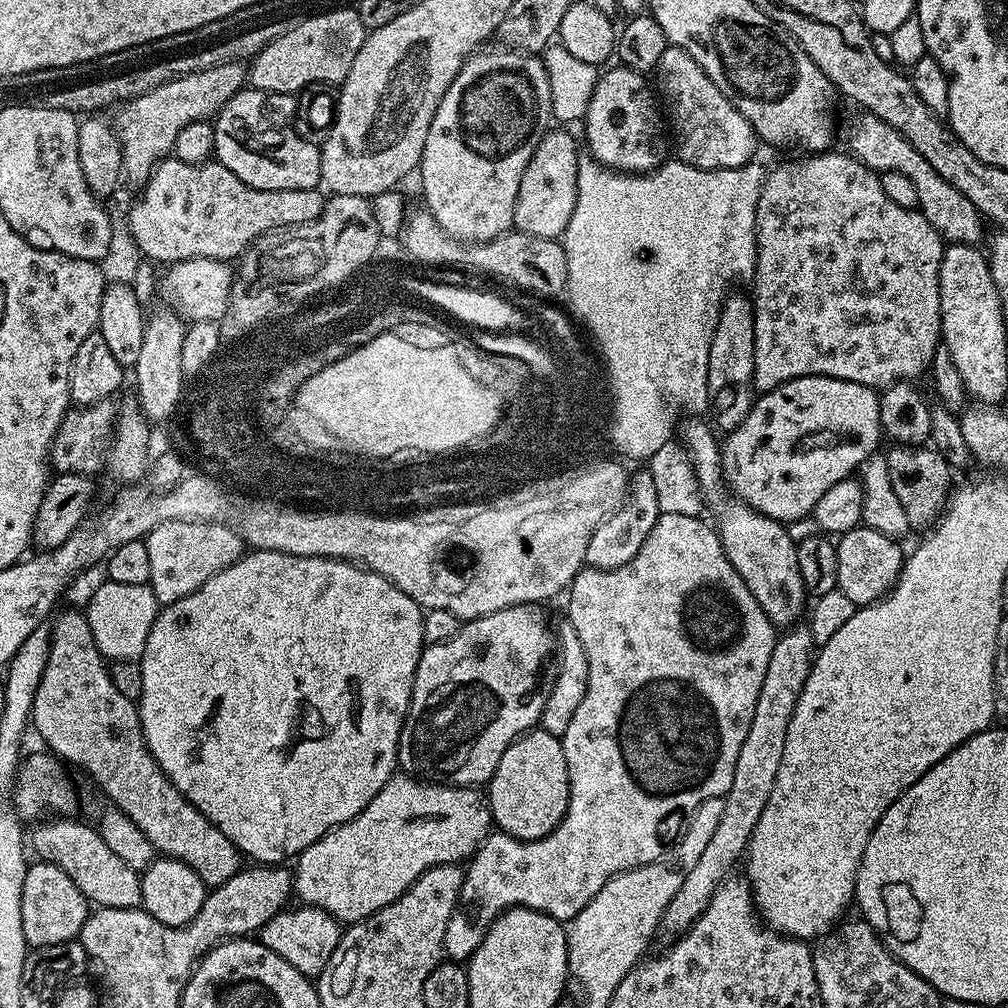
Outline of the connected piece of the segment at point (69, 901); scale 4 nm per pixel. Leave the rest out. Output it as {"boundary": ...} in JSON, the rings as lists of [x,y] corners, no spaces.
{"boundary":[[[43,862],[28,864],[28,869],[22,882],[22,934],[29,949],[41,948],[42,946],[58,946],[58,942],[66,942],[79,937],[82,926],[86,922],[90,911],[90,901],[84,897],[82,890],[70,882],[70,874],[53,864]]]}

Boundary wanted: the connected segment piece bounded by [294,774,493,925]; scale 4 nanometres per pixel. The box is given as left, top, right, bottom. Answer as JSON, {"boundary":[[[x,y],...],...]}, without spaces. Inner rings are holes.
{"boundary":[[[394,774],[386,782],[386,786],[382,786],[382,790],[378,790],[378,794],[374,794],[374,798],[370,798],[370,802],[354,817],[350,822],[346,822],[342,826],[338,826],[334,830],[330,830],[322,838],[318,838],[318,842],[311,844],[305,852],[301,852],[295,857],[294,865],[294,892],[297,897],[301,896],[303,903],[309,908],[321,908],[326,910],[332,917],[345,925],[357,924],[360,920],[365,920],[367,916],[372,916],[378,910],[382,910],[382,906],[390,906],[390,902],[394,902],[407,888],[416,881],[419,876],[426,870],[430,870],[434,866],[442,866],[443,864],[460,864],[467,861],[469,857],[475,853],[493,827],[492,811],[488,809],[488,801],[483,795],[480,796],[475,787],[455,788],[452,784],[433,784],[423,778],[409,776],[407,774]]]}

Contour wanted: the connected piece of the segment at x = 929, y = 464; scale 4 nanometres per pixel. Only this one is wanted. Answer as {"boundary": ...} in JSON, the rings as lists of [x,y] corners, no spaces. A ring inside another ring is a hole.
{"boundary":[[[898,444],[887,449],[890,466],[890,482],[894,485],[894,495],[906,510],[909,529],[927,529],[944,515],[948,497],[954,487],[954,470],[946,462],[942,453],[931,446]]]}

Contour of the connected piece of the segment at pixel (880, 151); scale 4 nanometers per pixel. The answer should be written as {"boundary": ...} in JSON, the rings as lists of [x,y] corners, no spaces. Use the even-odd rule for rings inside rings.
{"boundary":[[[856,115],[860,116],[854,117],[852,125],[848,128],[847,151],[877,174],[881,172],[906,174],[906,178],[914,182],[914,191],[918,193],[920,203],[918,210],[948,244],[979,245],[986,224],[977,212],[974,202],[970,202],[966,194],[958,194],[958,190],[954,190],[954,186],[950,186],[950,182],[946,182],[942,174],[938,174],[938,170],[934,170],[934,166],[930,166],[930,162],[926,162],[926,158],[922,158],[918,150],[914,150],[912,143],[902,138],[898,130],[894,130],[894,126],[882,122],[882,118],[877,116]]]}

